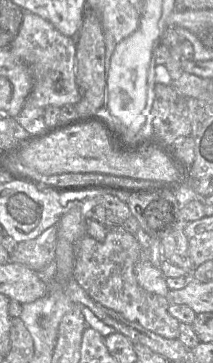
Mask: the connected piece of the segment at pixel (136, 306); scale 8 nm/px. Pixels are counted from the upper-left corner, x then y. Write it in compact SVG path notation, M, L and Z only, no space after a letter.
M121 225L107 227L103 242L86 234L75 244L74 279L96 302L121 314L126 320L135 322L143 328L167 339L178 339L180 321L169 312L169 301L166 297L149 292L142 288L136 278L135 266L143 257L143 250L135 235L128 233Z

